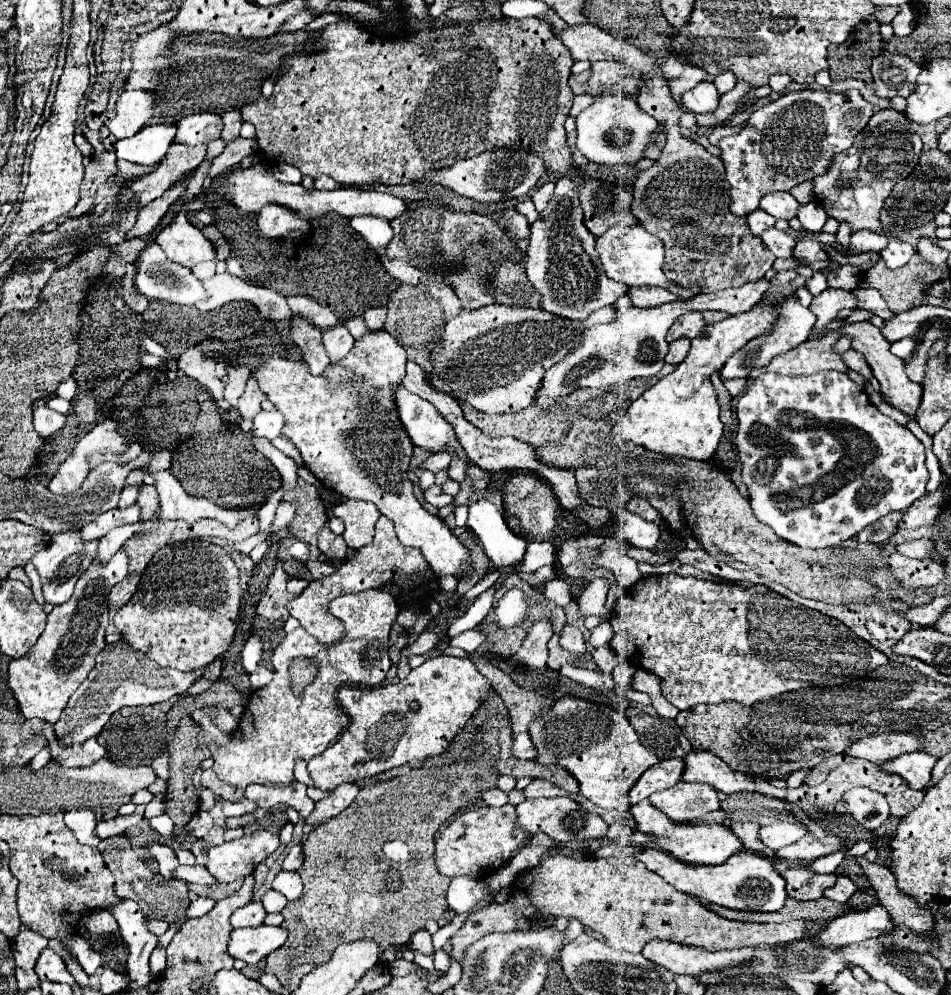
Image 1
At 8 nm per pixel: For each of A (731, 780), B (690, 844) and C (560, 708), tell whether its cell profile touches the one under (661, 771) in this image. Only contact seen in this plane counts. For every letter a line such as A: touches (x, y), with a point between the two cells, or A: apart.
A: touches (683, 768)
B: touches (640, 801)
C: touches (641, 775)

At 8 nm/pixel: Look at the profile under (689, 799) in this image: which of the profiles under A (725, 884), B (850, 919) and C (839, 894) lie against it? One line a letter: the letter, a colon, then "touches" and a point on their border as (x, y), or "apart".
A: apart
B: apart
C: apart

